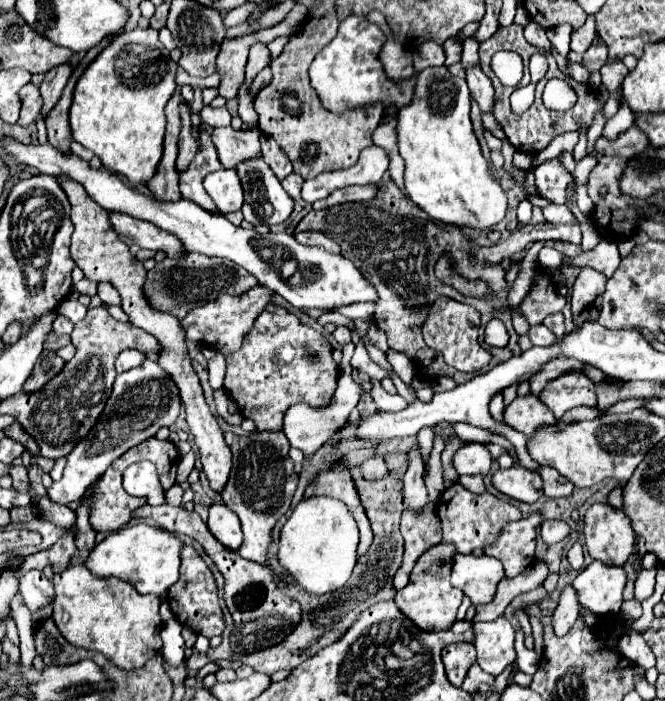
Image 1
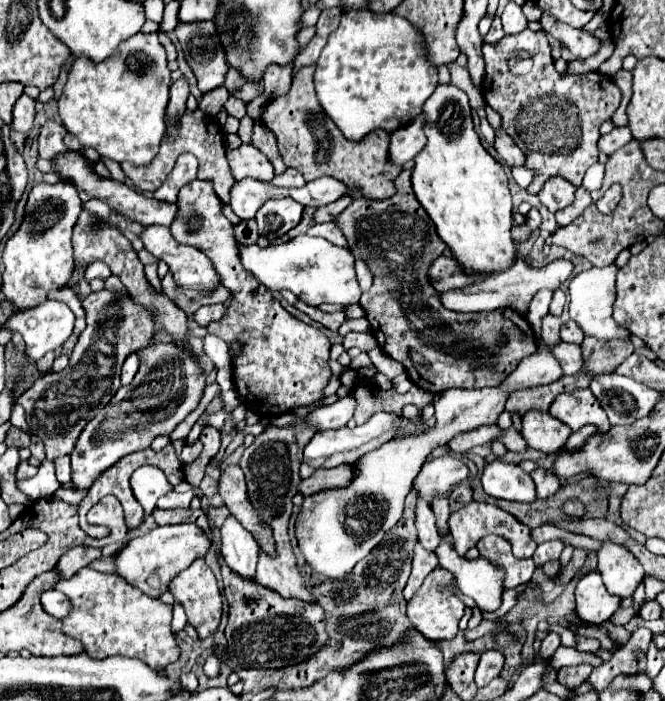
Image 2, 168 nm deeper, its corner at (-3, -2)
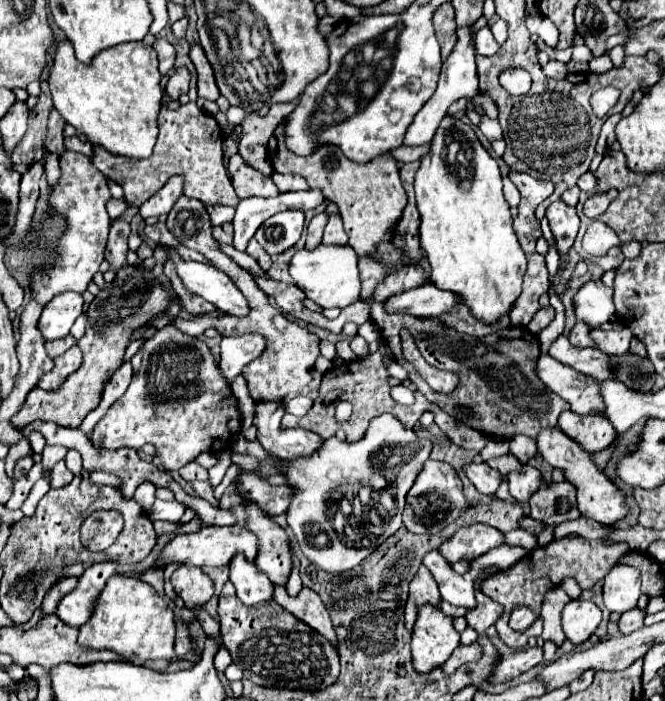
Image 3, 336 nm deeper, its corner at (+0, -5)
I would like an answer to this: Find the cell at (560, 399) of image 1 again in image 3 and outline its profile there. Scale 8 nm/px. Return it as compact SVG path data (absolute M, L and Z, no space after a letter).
M564 411L560 415L558 427L576 443L582 445L584 451L594 453L600 449L606 449L614 437L616 431L608 423L608 419L602 413L590 413L588 417L580 417L578 413Z

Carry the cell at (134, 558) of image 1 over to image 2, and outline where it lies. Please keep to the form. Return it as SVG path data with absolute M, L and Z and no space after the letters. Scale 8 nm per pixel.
M175 524L175 526L159 526L145 536L133 538L127 548L115 556L117 574L123 576L129 584L141 588L147 596L159 598L169 590L171 578L175 578L181 570L189 568L193 560L203 558L211 546L205 530L195 524Z

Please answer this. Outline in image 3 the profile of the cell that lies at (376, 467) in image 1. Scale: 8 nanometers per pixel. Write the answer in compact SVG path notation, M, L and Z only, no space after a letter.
M248 473L238 475L238 495L250 497L260 505L260 509L264 509L264 513L272 517L286 513L292 501L292 493L296 491L290 485L274 487L256 475L248 475Z

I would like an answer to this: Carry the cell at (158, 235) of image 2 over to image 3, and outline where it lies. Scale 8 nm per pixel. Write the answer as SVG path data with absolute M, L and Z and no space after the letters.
M162 245L168 259L174 263L178 277L182 279L184 287L194 293L204 297L206 301L214 303L220 311L224 313L234 313L234 315L246 315L248 313L248 303L246 297L236 289L236 285L230 281L226 273L216 269L214 265L208 263L198 263L198 261L184 261L176 247Z

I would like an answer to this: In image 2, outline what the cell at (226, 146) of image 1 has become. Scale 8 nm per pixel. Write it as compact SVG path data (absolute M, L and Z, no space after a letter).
M241 144L237 150L227 152L227 160L235 180L255 178L261 182L271 182L275 176L271 162L253 144Z

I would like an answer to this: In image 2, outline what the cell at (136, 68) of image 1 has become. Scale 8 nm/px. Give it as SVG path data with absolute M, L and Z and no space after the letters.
M135 34L119 44L117 54L95 64L85 56L73 60L67 84L59 98L59 116L67 132L75 134L83 148L91 146L115 162L145 166L159 150L165 132L165 108L169 102L167 58L157 34Z

